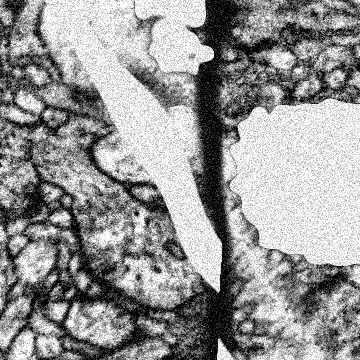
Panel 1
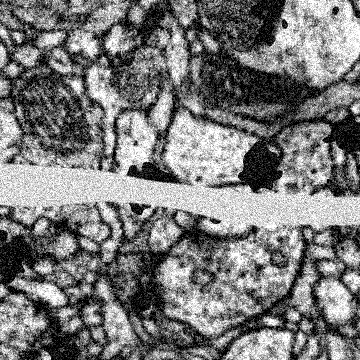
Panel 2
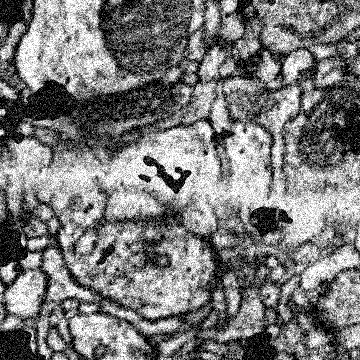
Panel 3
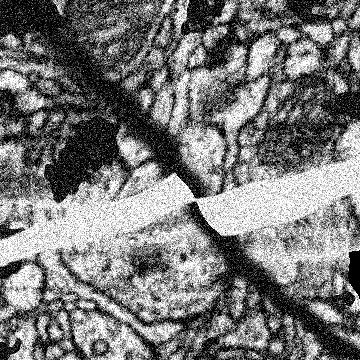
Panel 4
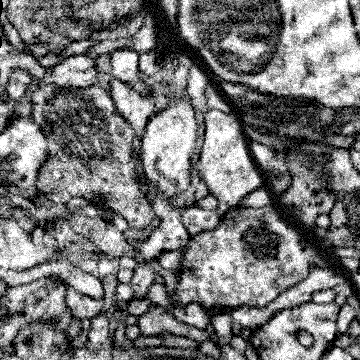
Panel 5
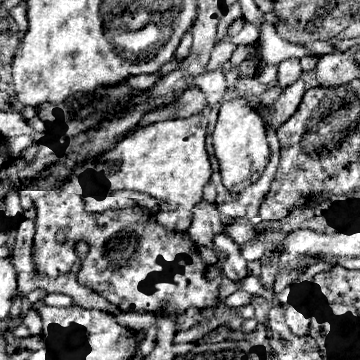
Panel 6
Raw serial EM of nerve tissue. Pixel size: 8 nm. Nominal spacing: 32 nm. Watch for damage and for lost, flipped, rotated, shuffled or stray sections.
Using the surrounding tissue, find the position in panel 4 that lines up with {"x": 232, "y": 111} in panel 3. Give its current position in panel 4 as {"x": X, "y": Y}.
{"x": 188, "y": 120}

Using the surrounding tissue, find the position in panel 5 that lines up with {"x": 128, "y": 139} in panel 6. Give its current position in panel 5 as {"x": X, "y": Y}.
{"x": 260, "y": 147}

